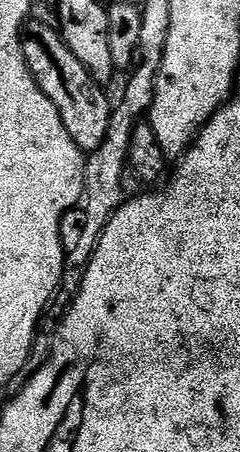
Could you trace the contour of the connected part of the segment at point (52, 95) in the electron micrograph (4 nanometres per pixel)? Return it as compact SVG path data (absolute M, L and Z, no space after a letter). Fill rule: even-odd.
M28 23L23 33L23 53L37 86L41 86L45 98L57 106L57 114L61 114L61 122L65 122L69 138L73 138L73 142L77 142L85 154L97 150L97 146L105 142L105 130L109 130L113 100L107 97L108 89L95 83L89 70L81 66L81 61L73 54L73 50L65 46L58 27Z

